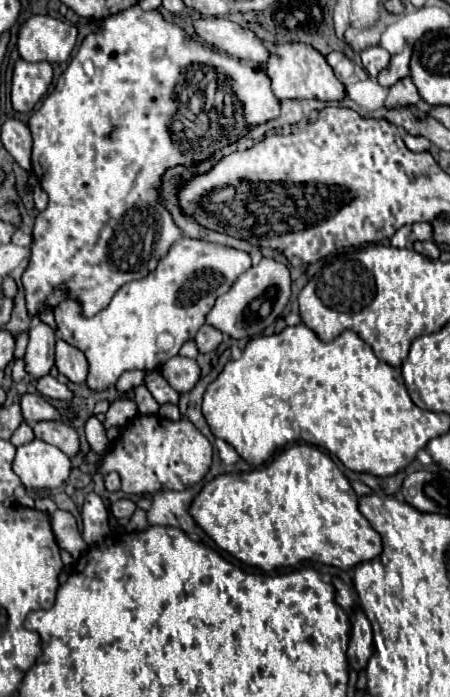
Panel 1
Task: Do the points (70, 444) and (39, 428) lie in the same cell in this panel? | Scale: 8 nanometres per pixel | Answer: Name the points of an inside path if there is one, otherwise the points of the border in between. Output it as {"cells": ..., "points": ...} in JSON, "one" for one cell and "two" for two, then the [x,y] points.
{"cells":"one","points":[[71,441],[61,428]]}

